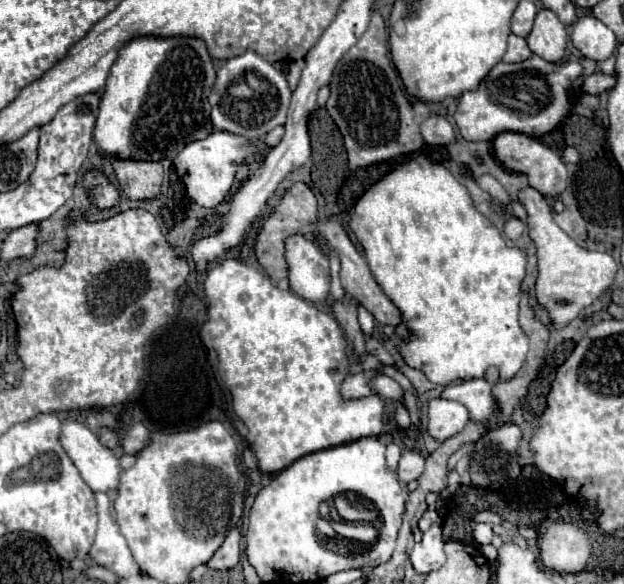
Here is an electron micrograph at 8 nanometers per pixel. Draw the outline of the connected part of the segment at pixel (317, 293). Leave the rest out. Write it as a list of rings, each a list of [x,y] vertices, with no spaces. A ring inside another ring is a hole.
[[[292,235],[286,241],[290,289],[312,303],[324,303],[330,293],[328,257],[306,237]]]

